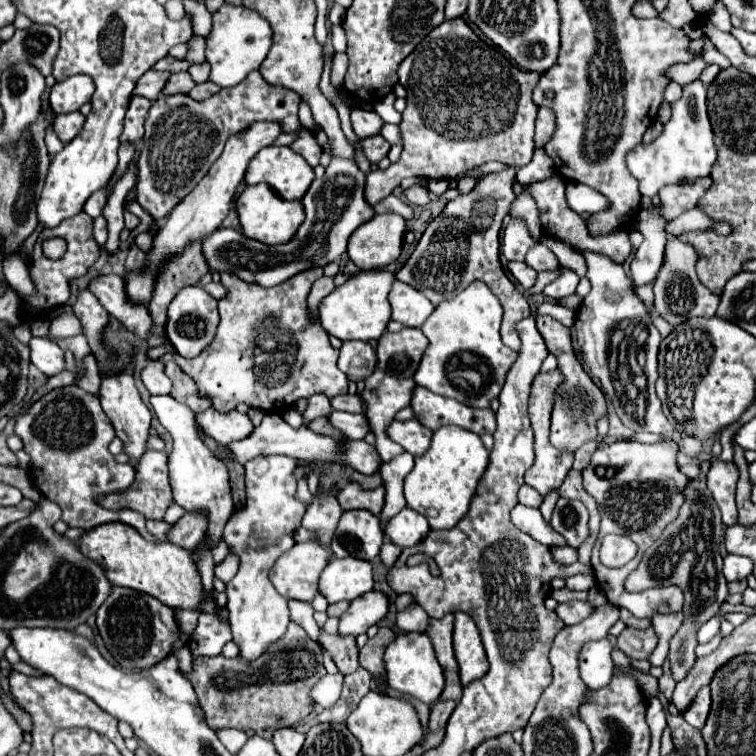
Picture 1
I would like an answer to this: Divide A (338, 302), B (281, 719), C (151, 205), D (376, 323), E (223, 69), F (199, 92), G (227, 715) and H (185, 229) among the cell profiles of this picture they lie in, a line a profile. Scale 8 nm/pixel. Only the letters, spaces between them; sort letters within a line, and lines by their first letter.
A D
B G
C
E
F
H

